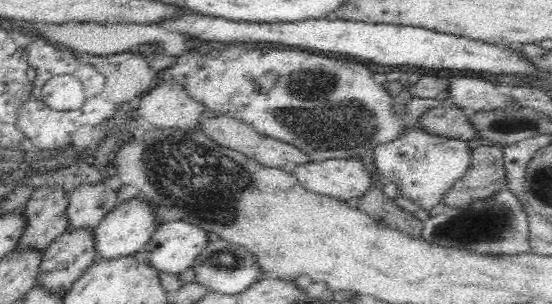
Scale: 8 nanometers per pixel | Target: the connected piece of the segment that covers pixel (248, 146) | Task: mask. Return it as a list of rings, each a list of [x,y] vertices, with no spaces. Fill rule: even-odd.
[[[219,115],[205,119],[200,118],[196,129],[204,132],[206,136],[210,136],[214,143],[245,154],[265,167],[279,168],[284,172],[290,173],[290,170],[292,170],[294,166],[309,161],[308,155],[306,155],[304,151],[282,141],[260,135],[260,133],[254,131],[254,127],[250,126],[250,124],[246,124],[240,119],[235,119],[226,115]]]

